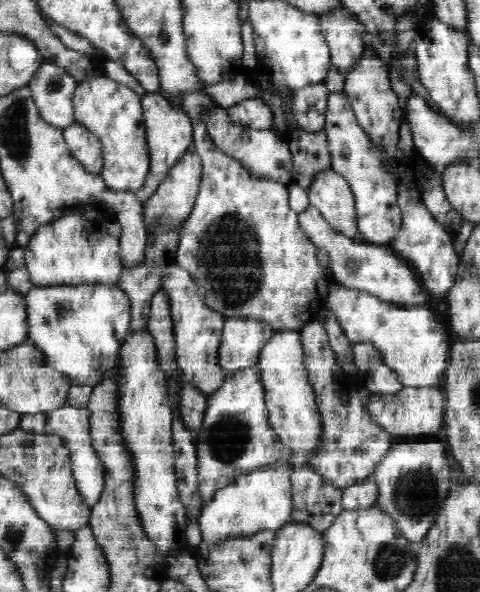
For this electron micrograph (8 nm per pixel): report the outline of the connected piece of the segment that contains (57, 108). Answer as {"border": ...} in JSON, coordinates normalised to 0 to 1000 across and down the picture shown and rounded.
{"border":[[[90,105],[56,140],[88,203],[131,218],[160,208],[152,160],[163,142],[150,125],[108,105]]]}

